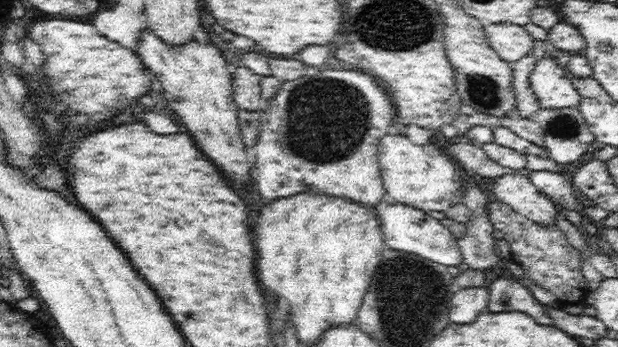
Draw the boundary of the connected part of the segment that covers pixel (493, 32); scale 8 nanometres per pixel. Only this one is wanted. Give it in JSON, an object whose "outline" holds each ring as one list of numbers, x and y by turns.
{"outline":[[508,21,490,22,485,23,485,31,492,49,498,53,498,56,511,64,524,58,533,50,534,37,522,25]]}

